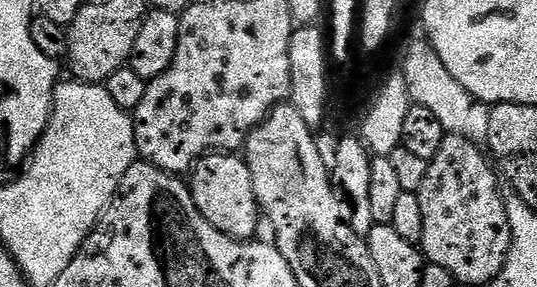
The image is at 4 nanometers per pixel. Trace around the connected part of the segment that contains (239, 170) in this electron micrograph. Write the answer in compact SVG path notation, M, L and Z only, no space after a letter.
M211 151L194 162L188 174L190 194L204 219L224 235L237 241L248 241L255 236L260 221L260 206L252 187L252 175L245 160L230 151Z

